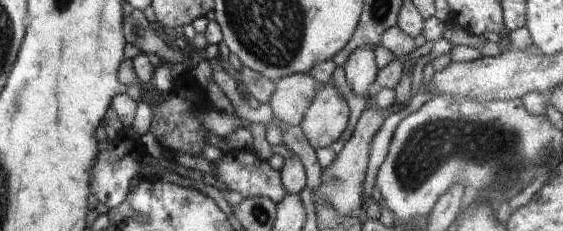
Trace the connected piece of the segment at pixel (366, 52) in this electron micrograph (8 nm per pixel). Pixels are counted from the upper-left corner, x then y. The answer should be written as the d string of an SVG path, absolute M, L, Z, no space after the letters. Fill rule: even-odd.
M363 46L355 49L344 65L347 85L357 97L365 97L369 86L376 81L378 67L374 58L375 48Z

